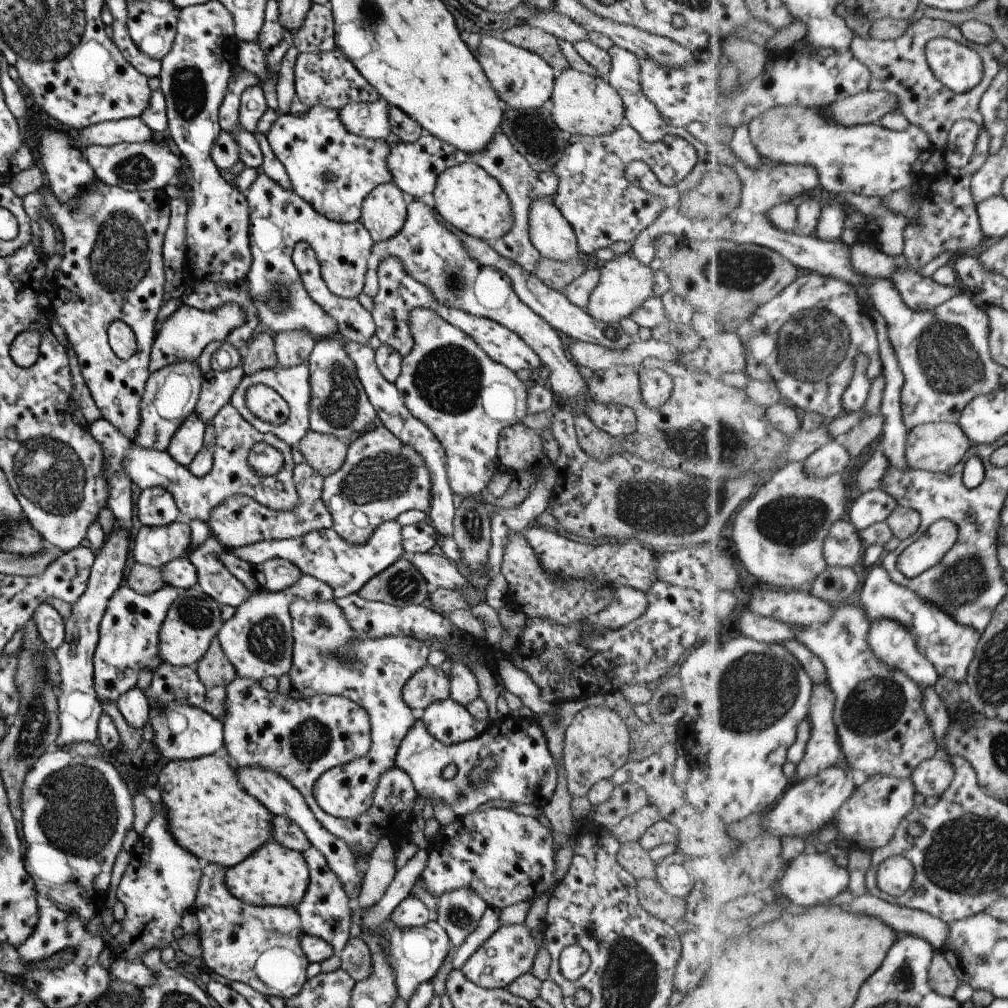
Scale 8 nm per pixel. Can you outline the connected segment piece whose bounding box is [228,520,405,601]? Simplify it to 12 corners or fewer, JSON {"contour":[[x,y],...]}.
{"contour":[[396,520],[350,544],[332,527],[228,553],[260,566],[274,557],[332,588],[332,600],[405,556]]}

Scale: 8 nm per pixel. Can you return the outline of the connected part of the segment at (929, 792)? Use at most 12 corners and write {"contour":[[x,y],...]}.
{"contour":[[944,749],[922,763],[912,779],[917,792],[942,797],[957,769]]}

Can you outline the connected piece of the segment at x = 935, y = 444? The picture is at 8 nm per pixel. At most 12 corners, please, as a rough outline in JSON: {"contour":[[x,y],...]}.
{"contour":[[960,423],[909,432],[912,469],[950,472],[975,444]]}

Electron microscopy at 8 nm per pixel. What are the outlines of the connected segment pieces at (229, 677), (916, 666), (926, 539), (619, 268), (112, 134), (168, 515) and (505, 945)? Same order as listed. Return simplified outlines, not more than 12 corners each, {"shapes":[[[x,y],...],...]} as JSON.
{"shapes":[[[214,636],[194,664],[206,689],[228,686],[237,677]],[[877,620],[870,644],[886,664],[936,686],[937,666],[904,623]],[[948,518],[933,524],[902,553],[910,578],[945,559],[953,536]],[[630,250],[600,270],[586,314],[628,322],[653,295],[651,265]],[[140,117],[98,123],[71,135],[79,149],[141,143],[153,132]],[[162,487],[143,489],[136,518],[161,527],[181,519],[174,497]],[[502,925],[460,969],[485,989],[531,972],[542,943]]]}

